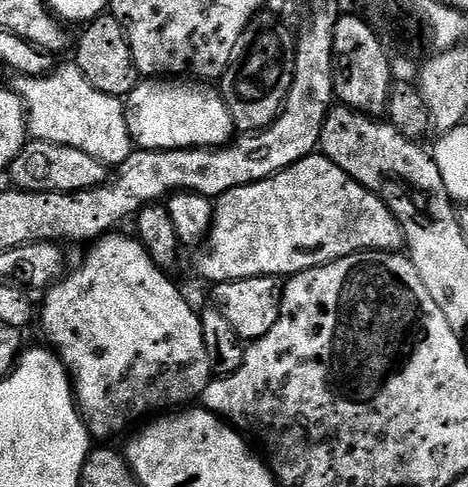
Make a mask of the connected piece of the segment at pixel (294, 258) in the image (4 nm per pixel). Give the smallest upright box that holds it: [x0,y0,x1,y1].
[194,151,404,283]

